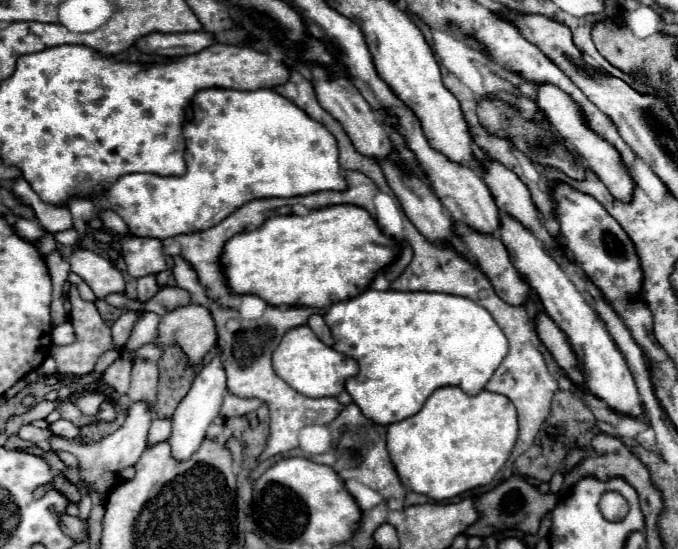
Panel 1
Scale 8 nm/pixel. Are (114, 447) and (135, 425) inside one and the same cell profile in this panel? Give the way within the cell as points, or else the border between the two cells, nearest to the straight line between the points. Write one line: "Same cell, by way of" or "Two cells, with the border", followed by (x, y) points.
Same cell, by way of (118, 449)

